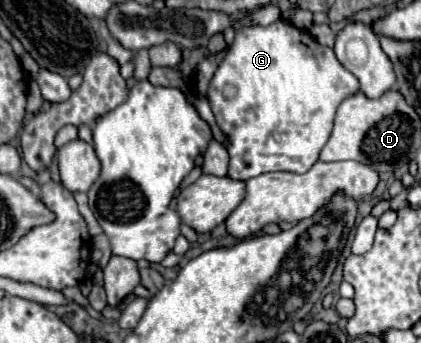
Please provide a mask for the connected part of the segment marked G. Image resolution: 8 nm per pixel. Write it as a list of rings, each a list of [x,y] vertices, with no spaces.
[[[276,20],[270,26],[238,28],[236,40],[214,72],[208,88],[208,102],[226,136],[226,150],[230,154],[228,176],[246,182],[266,172],[308,172],[318,162],[318,154],[330,138],[340,102],[358,90],[356,76],[338,62],[332,48],[320,46],[310,32],[298,30],[286,20]]]

